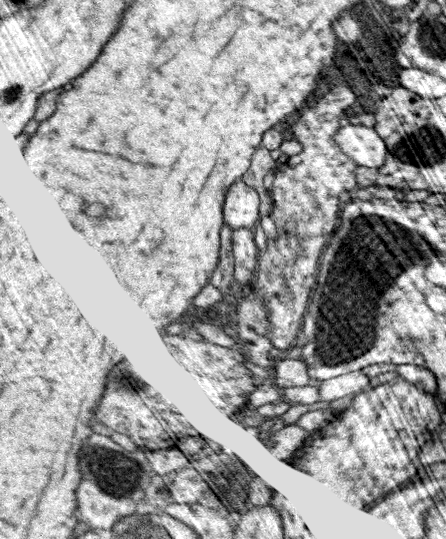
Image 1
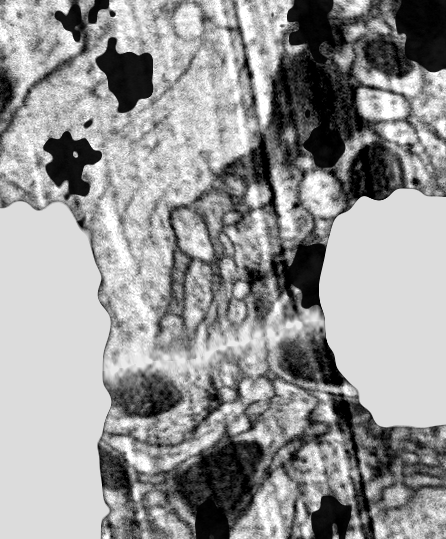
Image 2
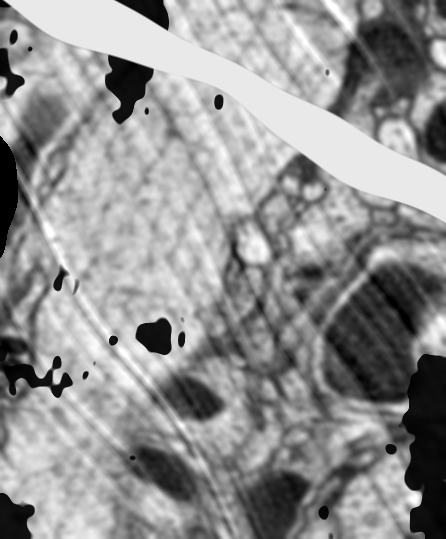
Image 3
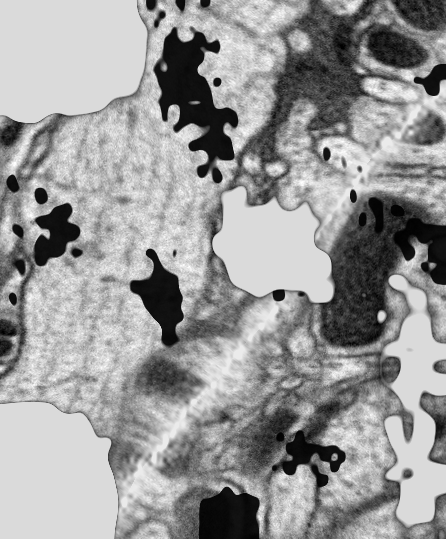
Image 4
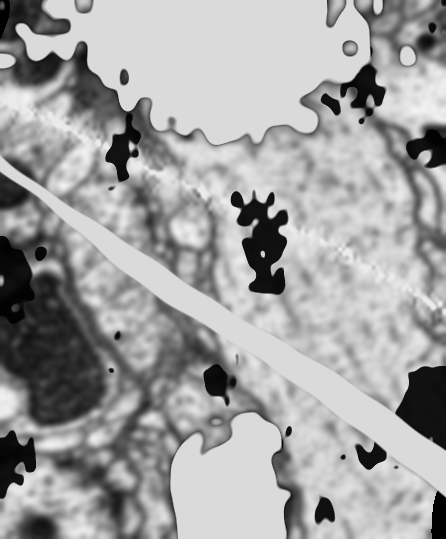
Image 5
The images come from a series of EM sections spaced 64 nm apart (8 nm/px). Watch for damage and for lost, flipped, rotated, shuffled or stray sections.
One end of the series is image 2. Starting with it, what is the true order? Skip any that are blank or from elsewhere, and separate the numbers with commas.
2, 3, 4, 1, 5

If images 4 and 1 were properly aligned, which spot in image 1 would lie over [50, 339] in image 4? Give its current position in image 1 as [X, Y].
[6, 334]

